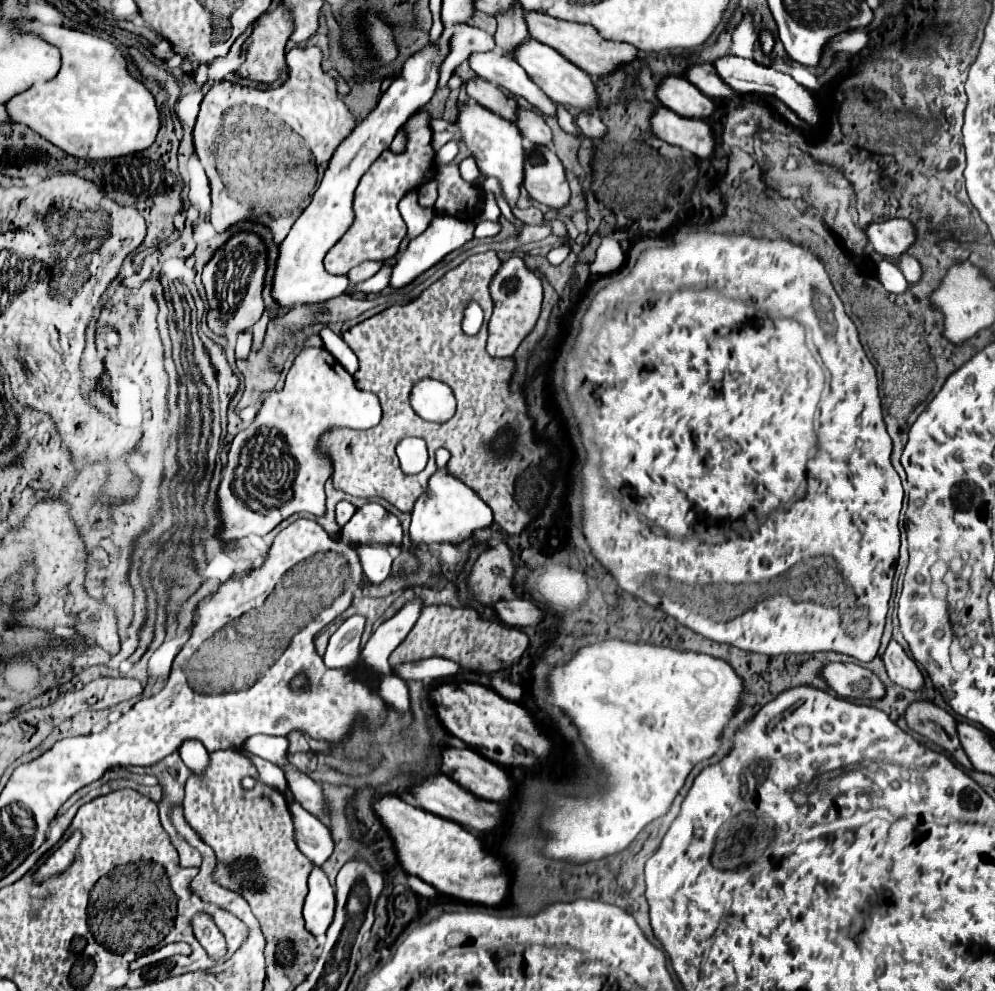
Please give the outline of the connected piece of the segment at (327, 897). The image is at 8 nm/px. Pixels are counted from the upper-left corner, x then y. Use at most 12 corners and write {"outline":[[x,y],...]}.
{"outline":[[314,865],[304,903],[306,929],[322,943],[334,921],[334,887]]}

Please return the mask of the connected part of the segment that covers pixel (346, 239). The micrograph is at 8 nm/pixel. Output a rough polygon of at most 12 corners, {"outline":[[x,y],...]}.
{"outline":[[418,111],[402,153],[362,175],[354,223],[324,257],[332,275],[394,257],[398,203],[432,177],[432,115]]}

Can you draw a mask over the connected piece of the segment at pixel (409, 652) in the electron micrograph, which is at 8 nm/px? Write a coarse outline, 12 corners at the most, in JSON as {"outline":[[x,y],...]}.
{"outline":[[430,605],[392,669],[446,657],[496,673],[528,647],[476,609]]}

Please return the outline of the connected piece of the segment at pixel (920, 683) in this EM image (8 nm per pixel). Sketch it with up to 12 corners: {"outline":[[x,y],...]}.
{"outline":[[892,639],[882,655],[888,677],[910,691],[924,675]]}

